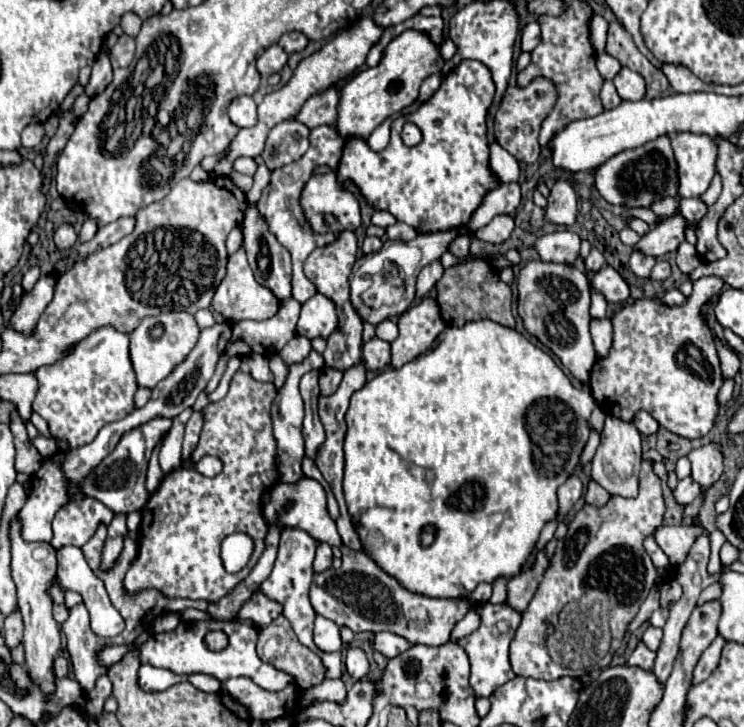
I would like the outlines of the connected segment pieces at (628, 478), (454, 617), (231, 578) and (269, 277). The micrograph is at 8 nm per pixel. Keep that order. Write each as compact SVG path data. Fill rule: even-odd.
M606 416L606 424L602 430L602 442L592 458L592 480L596 480L602 488L606 488L612 496L634 498L638 494L638 472L642 464L642 436L640 432L614 416Z
M342 562L340 570L314 574L310 602L316 614L348 626L352 632L394 632L412 644L442 646L450 640L454 624L468 612L466 600L442 600L408 592L376 562Z
M238 370L228 394L204 408L204 428L190 460L198 462L204 454L212 454L222 460L224 468L214 478L202 476L192 466L180 466L164 476L158 490L140 510L142 524L138 528L138 558L126 572L126 594L158 590L160 594L166 594L166 598L202 598L218 602L250 574L264 552L264 536L268 528L262 516L262 494L278 482L276 442L270 422L274 396L274 384L258 382ZM234 532L248 534L254 542L254 552L240 572L226 574L220 546L222 538Z
M250 204L250 212L246 212L246 226L244 226L244 250L248 254L248 264L256 276L256 280L270 288L280 300L290 298L290 276L292 276L292 266L290 266L290 252L270 234L266 220L262 214L258 214L258 206Z

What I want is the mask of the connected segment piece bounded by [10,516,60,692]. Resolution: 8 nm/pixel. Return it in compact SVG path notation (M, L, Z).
M18 516L10 520L10 544L12 544L12 580L18 590L18 606L24 618L24 650L26 668L34 682L38 682L44 692L54 690L54 656L60 648L60 626L52 616L50 586L56 580L56 550L44 542L26 542L22 538L22 524Z

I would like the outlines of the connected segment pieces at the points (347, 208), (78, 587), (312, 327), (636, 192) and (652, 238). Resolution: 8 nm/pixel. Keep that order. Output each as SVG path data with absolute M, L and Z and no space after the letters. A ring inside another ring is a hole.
M334 172L314 174L306 182L306 186L302 190L302 208L304 208L306 218L312 222L314 232L328 232L329 230L334 234L339 234L342 230L356 230L360 226L360 202L350 190L346 190L342 184L338 184ZM326 214L334 214L336 222L328 224L324 220Z
M64 546L62 550L58 550L58 584L62 586L64 592L72 590L72 592L78 592L84 598L84 606L90 612L90 624L92 624L94 634L104 636L104 638L112 638L112 636L116 636L116 634L120 634L124 630L124 618L112 606L110 598L106 596L102 580L90 570L90 566L84 560L84 554L82 554L80 548Z
M314 294L308 302L302 304L298 320L300 336L306 336L310 340L314 338L328 340L336 328L338 328L338 314L334 310L334 304L326 296Z
M658 136L652 142L646 142L640 148L624 150L622 154L616 154L614 158L608 158L596 172L596 190L600 196L612 204L612 206L624 206L624 208L650 208L658 198L678 198L678 164L674 162L674 150L668 136Z
M682 214L672 216L672 218L664 218L652 232L644 234L634 248L642 250L644 254L660 258L668 252L678 250L678 246L686 240L684 238L686 228L696 228L696 224L688 222Z

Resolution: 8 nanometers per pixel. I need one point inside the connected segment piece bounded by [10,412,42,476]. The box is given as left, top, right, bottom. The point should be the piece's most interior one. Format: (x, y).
(28, 460)

